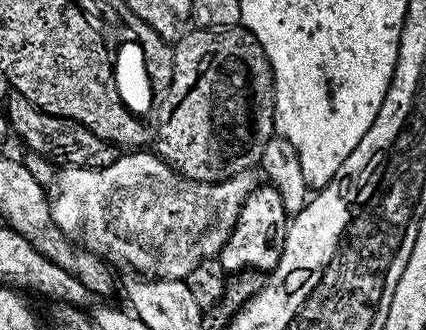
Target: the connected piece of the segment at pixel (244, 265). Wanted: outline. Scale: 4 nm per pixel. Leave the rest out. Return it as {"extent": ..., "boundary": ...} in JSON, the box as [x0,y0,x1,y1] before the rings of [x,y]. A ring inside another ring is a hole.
{"extent":[218,185,290,273],"boundary":[[[257,185],[246,197],[242,209],[238,213],[238,221],[232,230],[232,236],[218,256],[225,272],[258,271],[270,273],[278,265],[282,257],[282,249],[286,241],[290,217],[282,205],[282,197],[271,185]]]}

